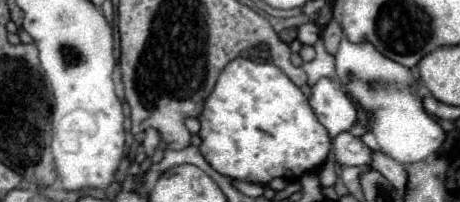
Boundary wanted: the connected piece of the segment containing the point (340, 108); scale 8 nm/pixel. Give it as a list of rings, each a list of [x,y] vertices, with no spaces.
[[[322,78],[312,86],[308,102],[332,138],[336,138],[340,132],[350,130],[356,122],[356,106],[348,94],[330,78]]]

